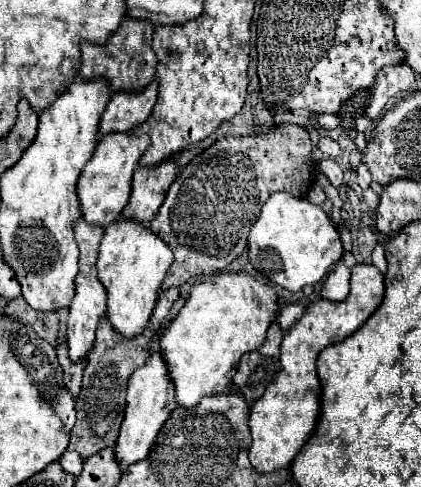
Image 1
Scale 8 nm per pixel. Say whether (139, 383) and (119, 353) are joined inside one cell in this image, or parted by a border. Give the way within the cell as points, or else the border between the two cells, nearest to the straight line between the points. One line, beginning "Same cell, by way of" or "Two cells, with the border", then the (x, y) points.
Two cells, with the border (114, 446), (117, 444), (121, 423), (124, 419), (126, 409), (125, 397), (129, 379), (139, 367), (145, 365), (147, 359), (150, 359), (154, 348)

